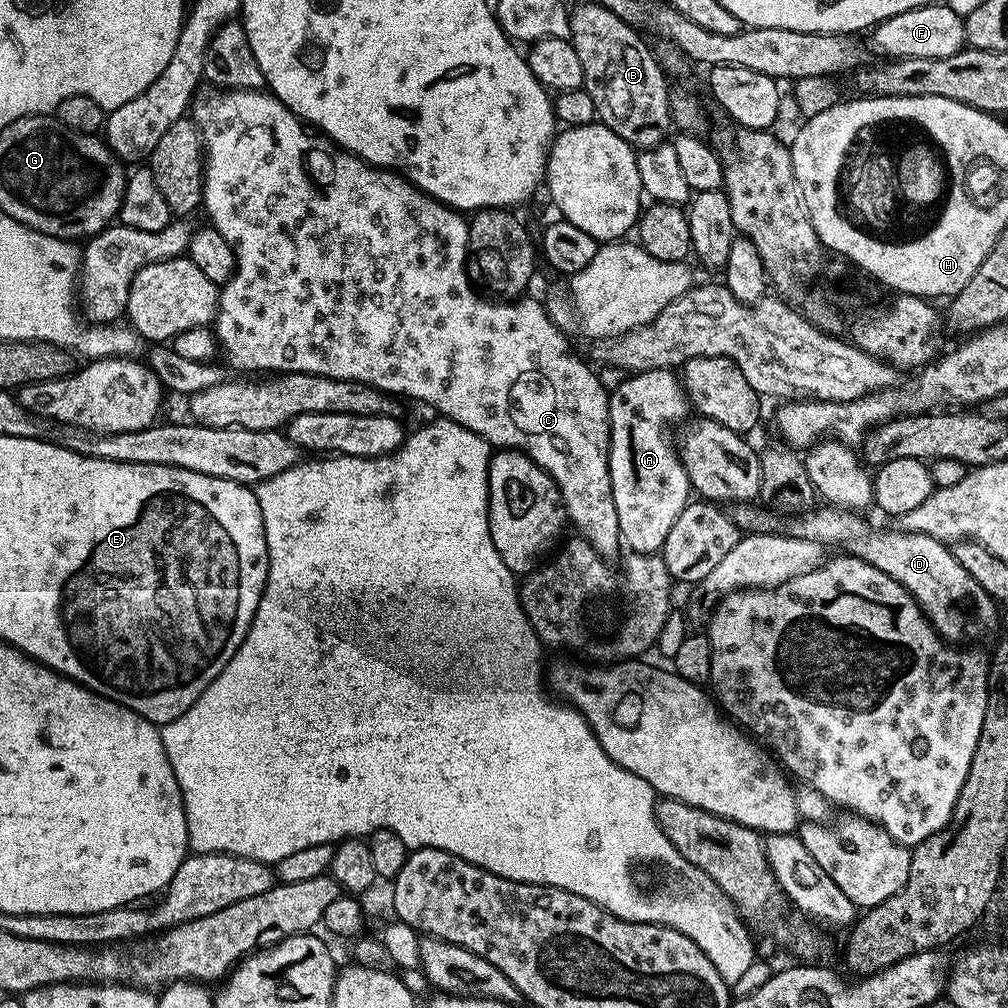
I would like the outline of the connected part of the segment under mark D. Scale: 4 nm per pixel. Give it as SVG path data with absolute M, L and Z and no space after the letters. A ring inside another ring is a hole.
M816 506L810 512L802 512L787 521L787 535L833 544L836 550L847 550L859 560L882 570L894 582L898 582L918 602L928 623L936 629L936 635L956 646L968 646L971 640L984 640L996 628L997 601L992 599L966 569L954 558L951 547L945 541L935 540L926 534L902 532L889 526L885 532L871 528L865 517L846 508Z

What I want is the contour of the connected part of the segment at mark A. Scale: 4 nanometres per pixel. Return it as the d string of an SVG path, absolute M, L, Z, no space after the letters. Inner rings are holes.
M670 368L625 375L624 381L610 392L608 469L614 490L614 507L618 509L620 538L627 547L629 544L632 552L659 553L666 542L666 534L670 534L674 522L678 522L678 514L682 514L682 510L690 503L690 497L693 495L692 483L680 461L674 436L673 440L671 436L672 427L679 420L689 419L688 412L690 413L690 403L681 377Z

